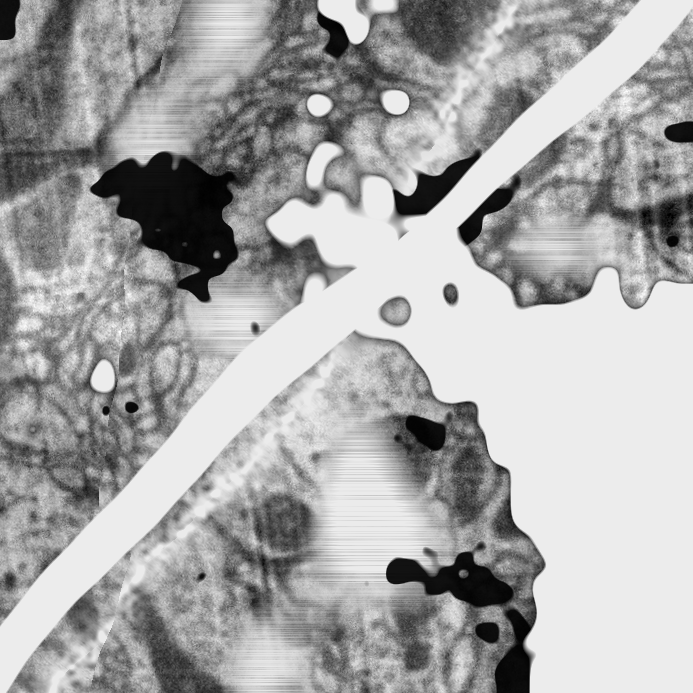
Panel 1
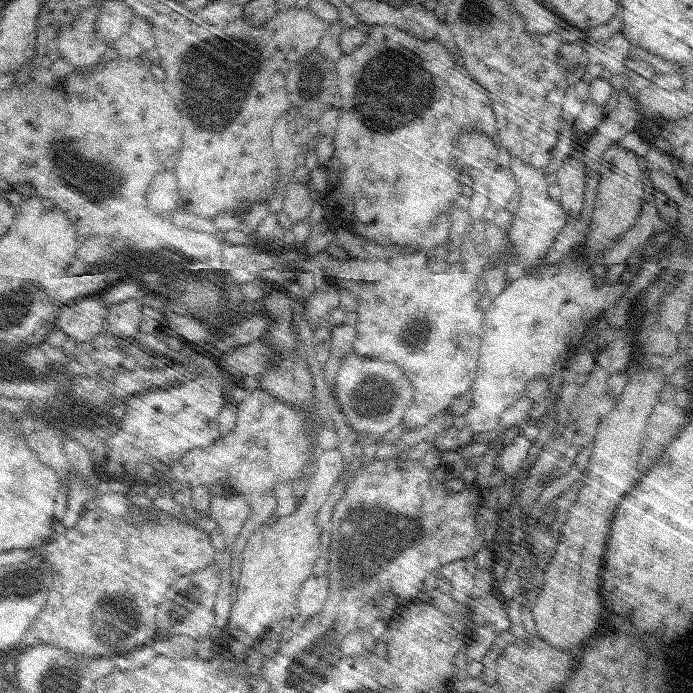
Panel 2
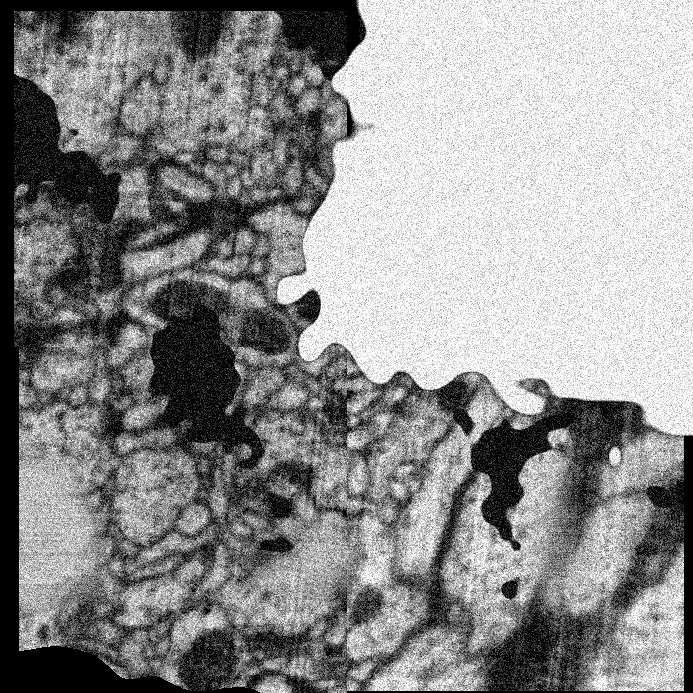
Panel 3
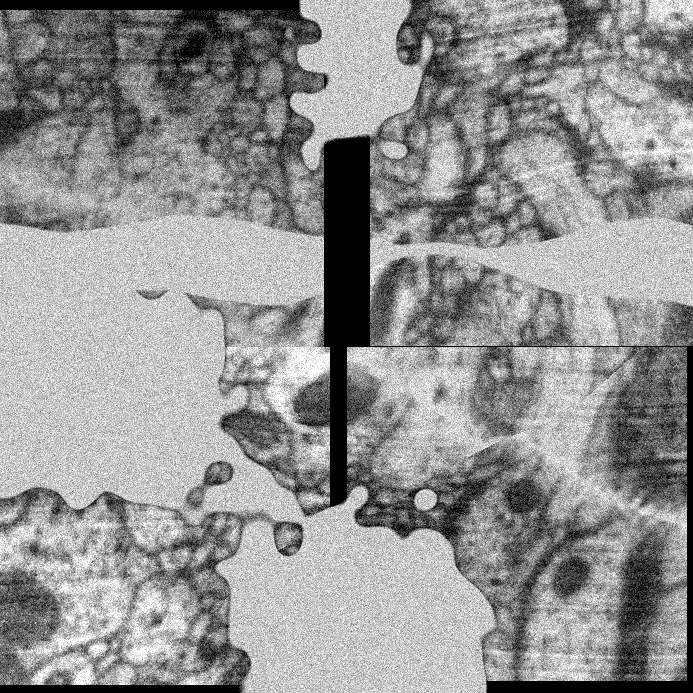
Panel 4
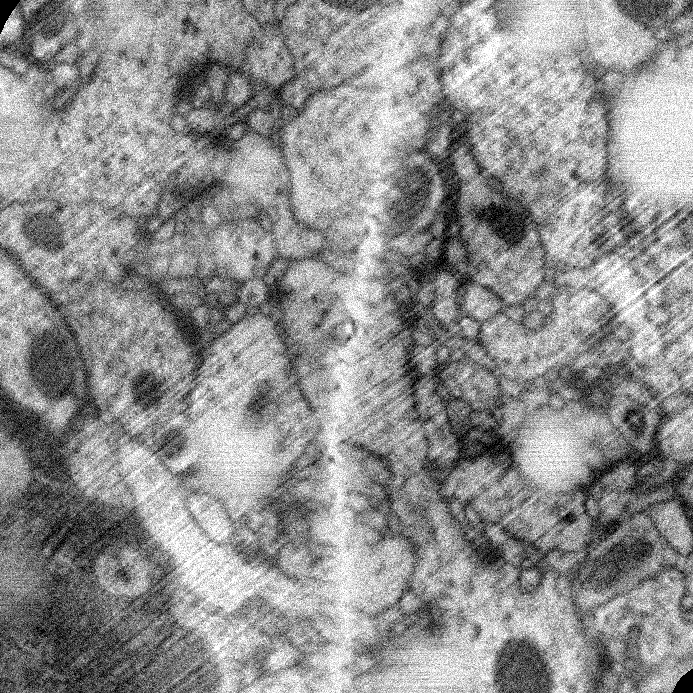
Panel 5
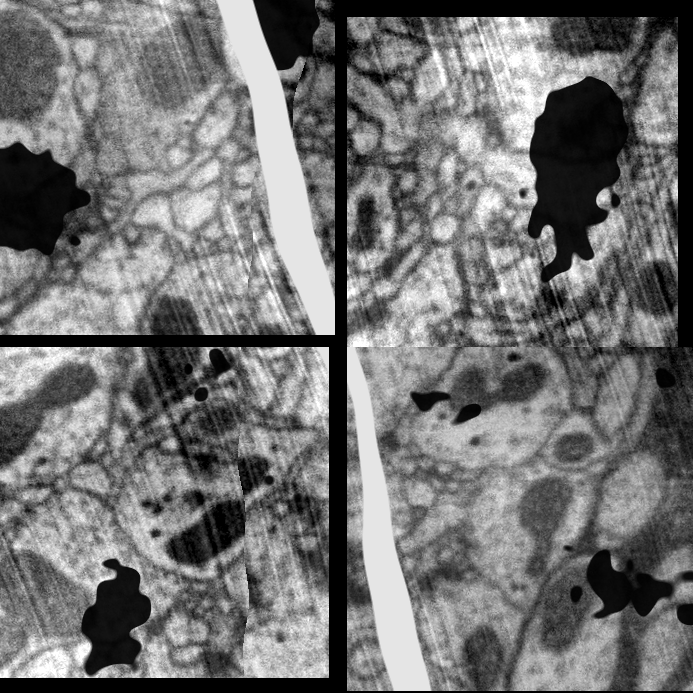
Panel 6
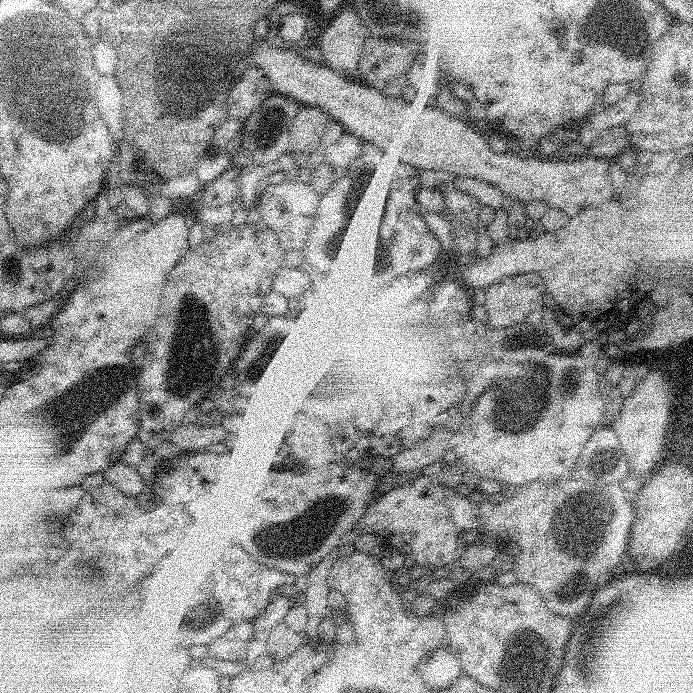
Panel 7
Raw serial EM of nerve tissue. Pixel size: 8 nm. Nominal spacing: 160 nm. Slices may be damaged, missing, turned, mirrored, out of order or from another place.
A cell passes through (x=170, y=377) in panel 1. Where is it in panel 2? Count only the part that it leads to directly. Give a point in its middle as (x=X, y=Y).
(x=572, y=177)

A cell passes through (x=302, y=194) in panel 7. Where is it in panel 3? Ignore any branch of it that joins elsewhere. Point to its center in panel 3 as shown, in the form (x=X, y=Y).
(x=218, y=39)

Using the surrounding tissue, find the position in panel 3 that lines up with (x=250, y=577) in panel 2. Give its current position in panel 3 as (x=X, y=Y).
(x=132, y=503)

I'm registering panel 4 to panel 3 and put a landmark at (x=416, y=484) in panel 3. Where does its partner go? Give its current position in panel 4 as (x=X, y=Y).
(x=497, y=573)

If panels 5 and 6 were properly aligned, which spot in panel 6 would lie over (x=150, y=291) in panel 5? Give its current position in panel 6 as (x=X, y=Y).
(x=469, y=553)

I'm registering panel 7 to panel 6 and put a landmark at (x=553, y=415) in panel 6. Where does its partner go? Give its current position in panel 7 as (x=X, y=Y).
(x=591, y=431)

